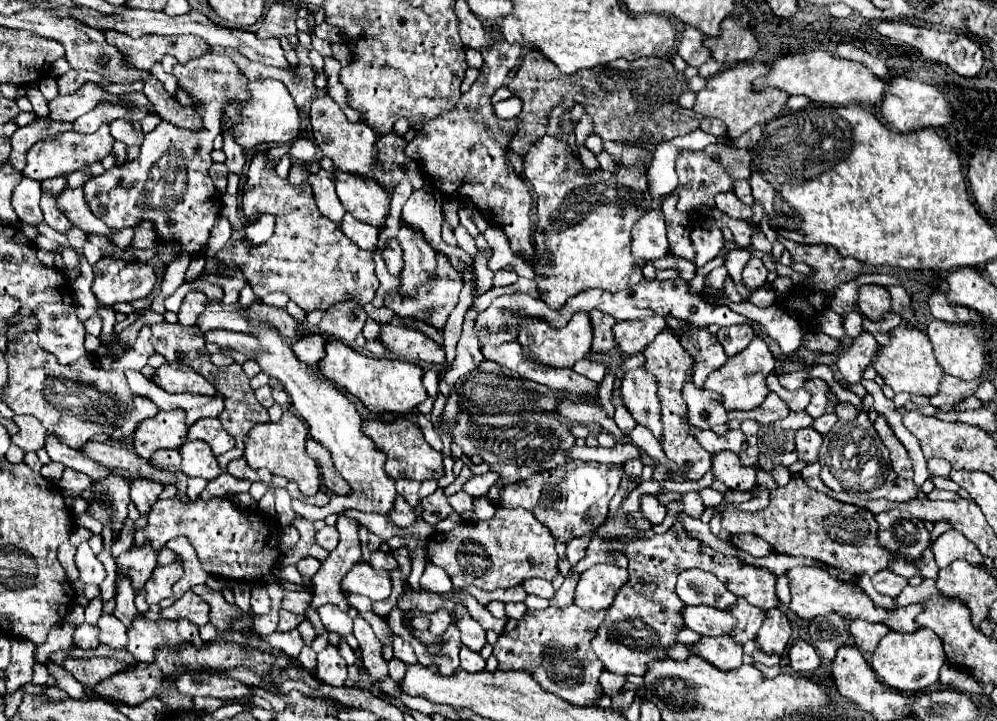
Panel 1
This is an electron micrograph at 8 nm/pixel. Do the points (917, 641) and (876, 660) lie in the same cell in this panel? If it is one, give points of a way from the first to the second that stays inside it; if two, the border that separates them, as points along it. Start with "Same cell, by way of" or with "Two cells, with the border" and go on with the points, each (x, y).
Same cell, by way of (897, 657)

